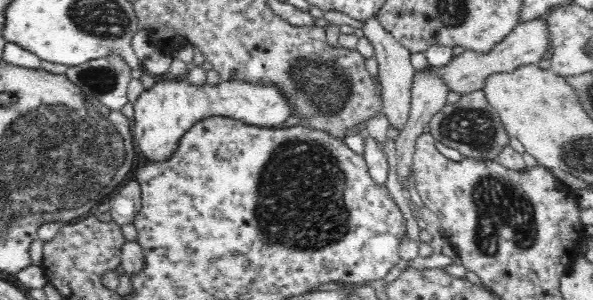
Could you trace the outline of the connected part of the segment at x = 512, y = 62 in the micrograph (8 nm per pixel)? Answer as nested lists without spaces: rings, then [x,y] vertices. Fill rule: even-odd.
[[[543,18],[532,19],[517,24],[505,39],[501,39],[491,51],[487,53],[465,50],[461,55],[453,57],[449,65],[443,67],[428,66],[423,70],[431,70],[439,74],[449,86],[449,91],[468,94],[473,91],[482,90],[485,87],[485,79],[489,75],[511,72],[521,65],[533,65],[539,63],[545,55],[545,51],[551,50],[551,38],[547,30],[547,22]]]

